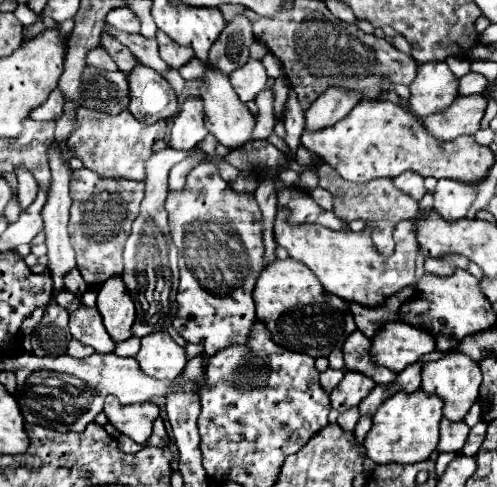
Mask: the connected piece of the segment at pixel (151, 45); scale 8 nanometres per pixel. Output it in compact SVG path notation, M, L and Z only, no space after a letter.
M112 32L116 36L116 40L124 42L124 46L142 62L148 64L152 70L156 70L158 74L166 74L170 70L168 64L164 64L164 60L158 54L158 44L156 40L148 40L140 34L126 34L126 32Z

